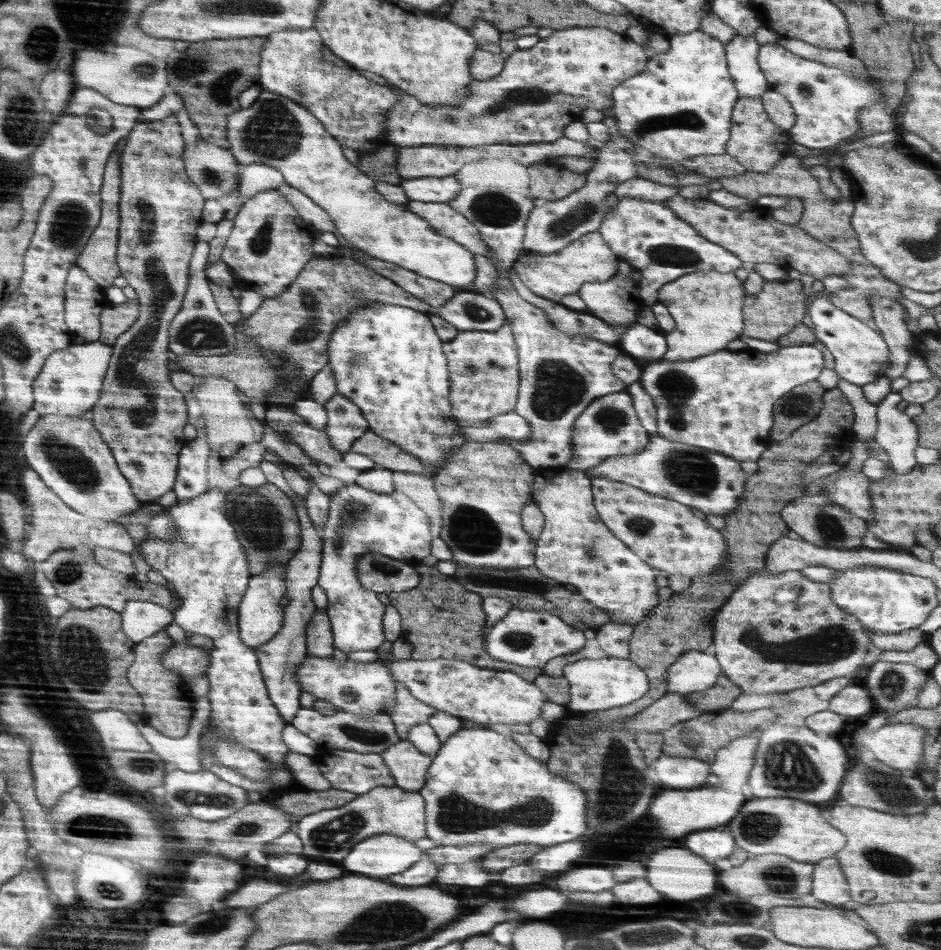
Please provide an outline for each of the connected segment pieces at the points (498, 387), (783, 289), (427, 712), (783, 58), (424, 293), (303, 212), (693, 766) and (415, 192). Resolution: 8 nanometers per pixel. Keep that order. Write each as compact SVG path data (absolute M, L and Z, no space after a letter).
M506 320L504 326L494 332L459 331L452 340L443 342L442 352L449 370L451 414L460 426L482 428L491 419L514 411L518 401L520 374L518 348L510 320Z
M778 279L765 281L760 292L746 294L744 297L744 328L741 334L748 338L775 341L788 334L796 325L802 323L806 314L806 299L809 293L802 291L798 279Z
M394 680L396 683L396 692L394 699L396 699L396 706L390 712L390 718L396 728L396 734L400 739L406 739L408 730L416 724L428 722L430 716L434 716L439 712L437 708L418 700L415 696L410 694L410 691L402 682Z
M776 44L760 46L757 60L768 82L768 89L786 97L794 109L796 120L789 130L790 140L806 148L832 150L857 132L860 109L878 101L886 103L878 80L866 68L864 74L844 72L840 68L796 56Z
M338 243L337 249L338 255L344 257L350 257L360 264L374 270L376 274L381 274L386 278L395 282L400 288L410 292L412 296L428 302L432 309L440 306L444 306L452 296L456 296L459 290L451 287L448 284L444 284L418 273L406 270L397 264L371 257L368 253L365 253L362 249L357 249L354 245L346 247L342 243Z
M285 182L276 187L275 190L290 206L294 206L294 210L302 216L304 221L313 225L316 229L328 232L336 230L336 226L334 226L334 222L332 222L329 214L308 196L300 193L298 189Z
M659 756L652 764L657 780L670 788L694 788L706 784L710 764L690 757Z
M452 176L413 178L402 181L399 186L410 201L418 200L420 202L448 204L448 201L456 197L460 191L460 182Z

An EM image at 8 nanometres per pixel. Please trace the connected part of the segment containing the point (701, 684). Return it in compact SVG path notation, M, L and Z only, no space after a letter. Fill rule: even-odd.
M698 650L684 653L666 671L667 694L678 696L708 690L722 670L715 655Z

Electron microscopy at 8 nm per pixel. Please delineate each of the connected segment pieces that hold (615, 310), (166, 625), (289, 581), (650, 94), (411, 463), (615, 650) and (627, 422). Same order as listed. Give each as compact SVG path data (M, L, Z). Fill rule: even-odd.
M620 261L617 272L606 282L589 282L577 292L588 311L608 324L630 324L637 319L637 308L642 300L639 282L630 278L635 269Z
M128 600L121 613L123 632L136 644L162 630L174 641L187 640L186 631L173 621L168 608L148 600Z
M297 495L295 509L299 526L301 528L300 548L296 554L287 561L286 573L284 573L284 586L286 586L286 596L288 605L284 607L284 621L280 631L270 639L256 648L256 656L259 660L259 670L264 678L264 686L268 692L268 698L276 706L280 718L291 724L292 718L301 707L312 708L316 698L310 692L301 692L298 680L296 680L296 668L307 655L314 655L322 658L333 657L333 631L331 622L325 611L320 611L314 605L311 597L313 586L318 584L320 565L322 564L323 538L321 533L316 531L316 527L309 518L306 509L306 499L304 495Z
M700 30L674 34L668 40L668 51L649 54L644 71L614 89L616 134L673 162L726 153L733 106L741 96L728 72L725 45Z
M365 431L358 440L351 445L351 452L362 454L380 466L391 471L411 472L435 476L436 472L426 468L418 458L408 455L396 444L386 438L380 438L374 432Z
M608 621L604 626L596 629L588 628L583 633L586 639L594 639L604 650L605 656L628 659L630 656L629 640L632 636L634 626L628 624L618 624L618 622Z
M625 391L616 392L594 400L581 417L574 421L571 440L572 459L565 464L572 470L585 471L592 468L606 457L631 456L639 454L648 444L648 431L639 421L633 398Z

